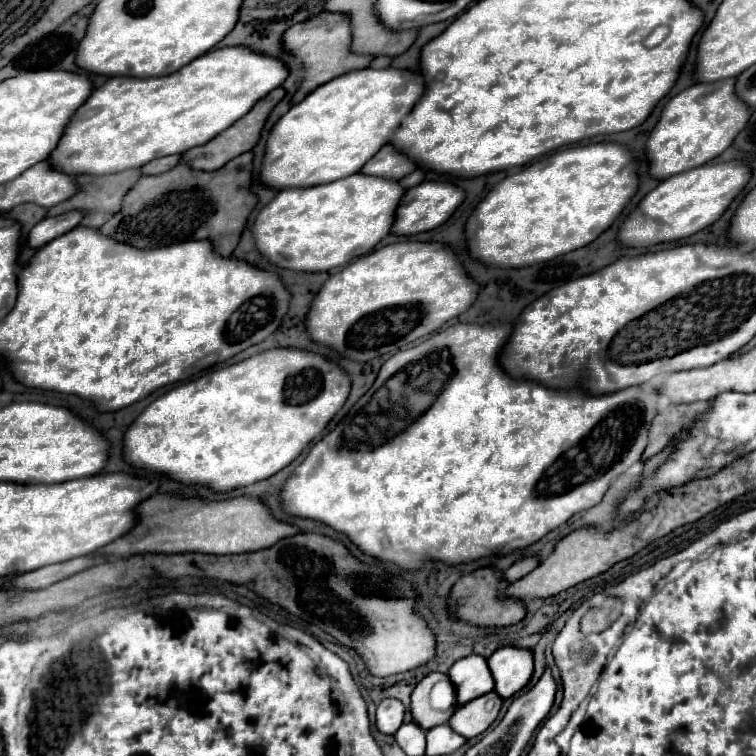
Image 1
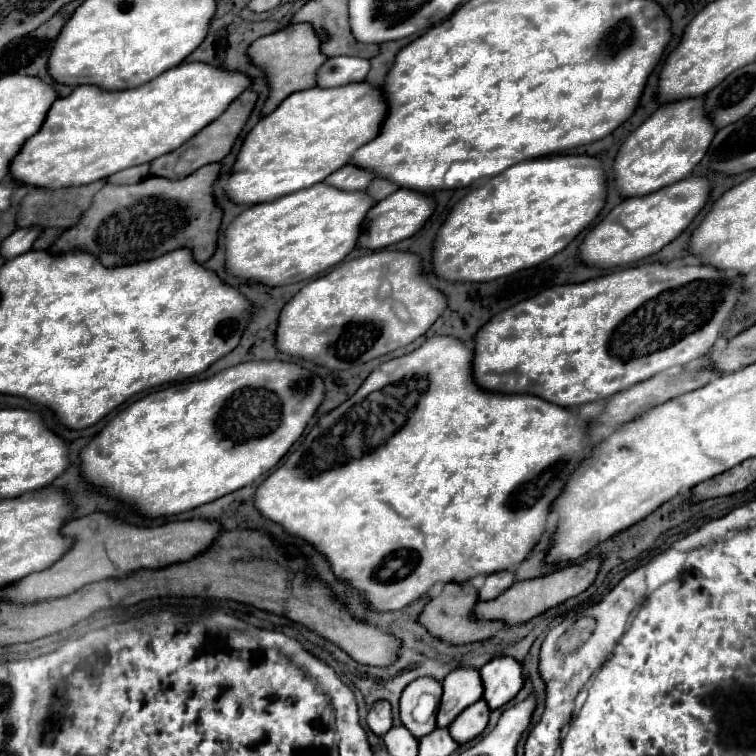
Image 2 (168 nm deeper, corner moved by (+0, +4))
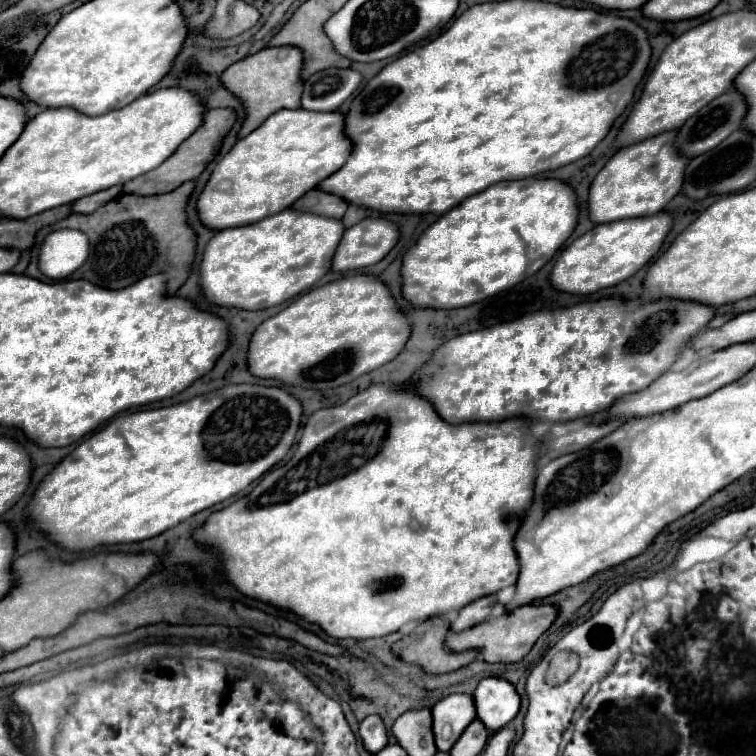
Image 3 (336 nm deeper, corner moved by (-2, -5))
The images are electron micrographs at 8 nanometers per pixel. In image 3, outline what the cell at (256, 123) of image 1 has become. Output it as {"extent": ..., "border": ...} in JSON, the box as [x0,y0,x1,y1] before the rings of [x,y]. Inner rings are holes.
{"extent":[124,109,236,195],"border":[[[210,109],[204,115],[204,125],[192,135],[188,137],[188,141],[184,141],[180,145],[180,149],[176,149],[176,153],[172,157],[168,157],[168,161],[164,161],[158,169],[152,169],[132,181],[128,181],[124,185],[124,193],[136,193],[136,195],[158,195],[158,193],[170,193],[174,189],[178,189],[182,183],[196,179],[210,161],[214,161],[214,157],[218,155],[224,137],[228,135],[228,131],[232,129],[232,125],[236,123],[236,111],[234,109]]]}

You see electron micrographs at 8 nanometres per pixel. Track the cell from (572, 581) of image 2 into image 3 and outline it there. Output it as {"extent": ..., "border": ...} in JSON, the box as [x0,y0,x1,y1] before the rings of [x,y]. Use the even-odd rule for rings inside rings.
{"extent":[446,605,558,663],"border":[[[520,605],[510,613],[502,613],[496,619],[484,621],[460,633],[450,633],[446,637],[446,645],[452,651],[466,651],[466,649],[480,649],[482,659],[488,663],[514,663],[520,661],[536,643],[536,639],[554,623],[558,617],[558,605]]]}

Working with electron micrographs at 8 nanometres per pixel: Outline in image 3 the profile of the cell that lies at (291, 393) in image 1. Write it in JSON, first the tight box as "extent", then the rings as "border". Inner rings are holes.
{"extent":[28,383,302,551],"border":[[[256,383],[226,385],[170,407],[118,415],[56,465],[36,489],[28,513],[34,517],[38,529],[70,551],[156,537],[184,519],[238,495],[270,471],[288,455],[300,427],[300,417],[302,403],[294,395],[280,387]]]}

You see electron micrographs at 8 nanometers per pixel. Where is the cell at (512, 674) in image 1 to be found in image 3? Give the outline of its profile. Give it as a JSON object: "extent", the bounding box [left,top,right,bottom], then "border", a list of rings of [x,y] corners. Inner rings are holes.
{"extent":[474,677,520,731],"border":[[[500,677],[482,679],[474,691],[474,701],[478,719],[492,731],[508,725],[520,709],[520,697],[514,685]]]}

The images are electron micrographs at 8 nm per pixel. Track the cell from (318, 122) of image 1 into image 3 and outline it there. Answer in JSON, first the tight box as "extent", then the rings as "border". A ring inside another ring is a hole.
{"extent":[198,109,352,229],"border":[[[280,109],[264,125],[260,125],[250,135],[242,137],[228,155],[224,155],[206,189],[198,199],[198,213],[204,225],[210,229],[226,229],[234,225],[246,225],[252,221],[260,221],[260,217],[268,217],[294,205],[304,193],[318,187],[324,179],[328,179],[336,169],[340,169],[348,155],[352,153],[352,141],[346,137],[346,115],[340,111],[308,111],[308,109]]]}

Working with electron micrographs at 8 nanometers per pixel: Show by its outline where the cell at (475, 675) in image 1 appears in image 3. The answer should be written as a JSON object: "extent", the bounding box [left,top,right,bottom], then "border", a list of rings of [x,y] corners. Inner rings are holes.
{"extent":[432,693,476,751],"border":[[[466,693],[448,695],[432,707],[432,717],[432,731],[438,751],[450,751],[466,725],[476,719],[474,697]]]}

